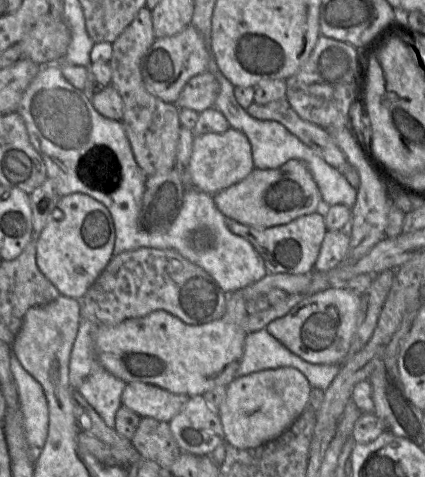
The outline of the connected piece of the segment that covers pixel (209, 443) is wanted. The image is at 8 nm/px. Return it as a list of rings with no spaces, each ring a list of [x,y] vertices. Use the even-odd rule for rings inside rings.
[[[203,395],[190,397],[181,411],[168,424],[177,445],[186,453],[207,455],[225,441],[218,411],[205,401]]]

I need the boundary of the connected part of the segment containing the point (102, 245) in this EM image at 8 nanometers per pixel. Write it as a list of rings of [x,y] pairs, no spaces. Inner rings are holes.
[[[83,193],[60,197],[57,208],[36,236],[36,263],[62,296],[82,300],[114,256],[115,226],[109,210]]]

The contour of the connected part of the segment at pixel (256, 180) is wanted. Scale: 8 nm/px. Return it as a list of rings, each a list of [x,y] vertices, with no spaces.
[[[292,159],[276,169],[256,169],[242,181],[212,195],[218,210],[227,218],[257,229],[287,224],[324,208],[320,191],[307,167]]]

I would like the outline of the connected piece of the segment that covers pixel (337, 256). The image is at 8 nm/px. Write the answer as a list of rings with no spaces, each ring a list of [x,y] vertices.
[[[327,230],[314,269],[328,272],[337,267],[347,256],[349,246],[350,235],[347,230]]]

